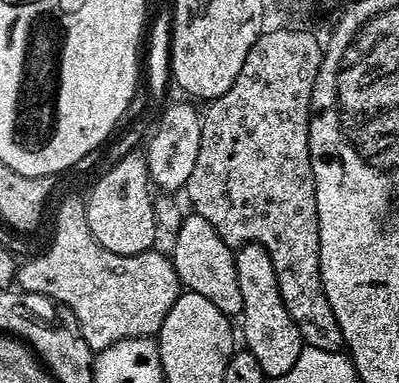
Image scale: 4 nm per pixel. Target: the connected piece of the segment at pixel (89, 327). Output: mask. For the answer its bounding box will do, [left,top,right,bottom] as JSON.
[16,196,180,350]

